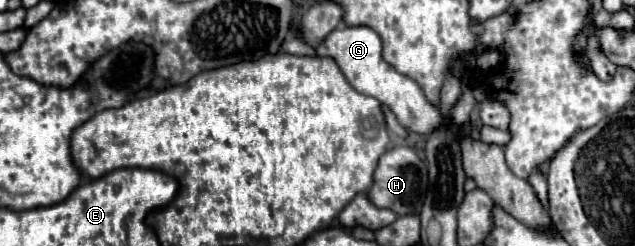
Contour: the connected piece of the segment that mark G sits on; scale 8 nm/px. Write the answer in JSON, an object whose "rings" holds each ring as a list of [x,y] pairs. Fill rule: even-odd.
{"rings":[[[338,27],[326,37],[326,41],[322,45],[316,47],[316,53],[320,57],[334,59],[338,63],[340,71],[344,73],[346,81],[358,93],[364,93],[368,97],[376,97],[380,103],[386,103],[392,109],[392,113],[396,115],[396,119],[400,121],[400,125],[406,127],[408,131],[414,131],[414,133],[428,135],[442,121],[452,121],[460,129],[460,125],[464,121],[468,121],[470,111],[476,105],[476,99],[470,91],[464,91],[458,105],[448,109],[446,113],[444,113],[444,109],[438,109],[438,107],[430,105],[416,81],[398,73],[392,65],[388,65],[382,59],[382,41],[380,41],[378,33],[370,27]]]}

